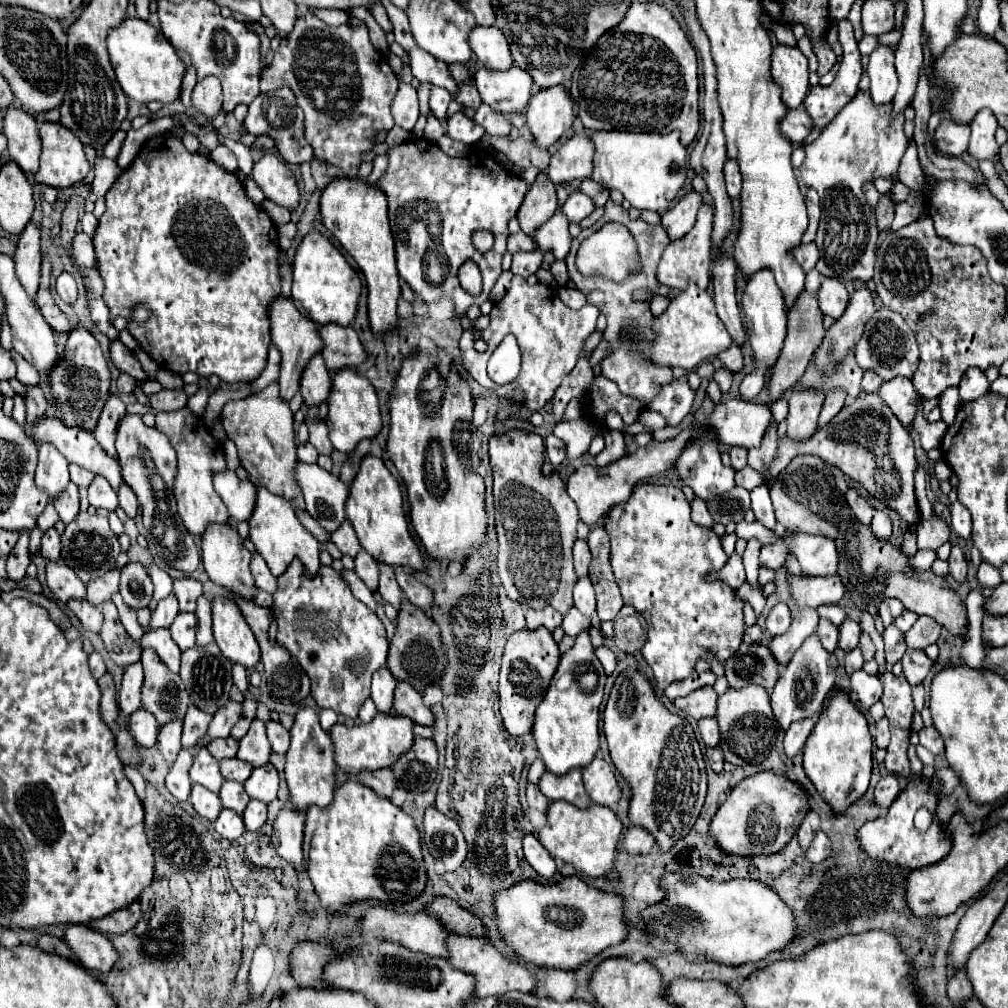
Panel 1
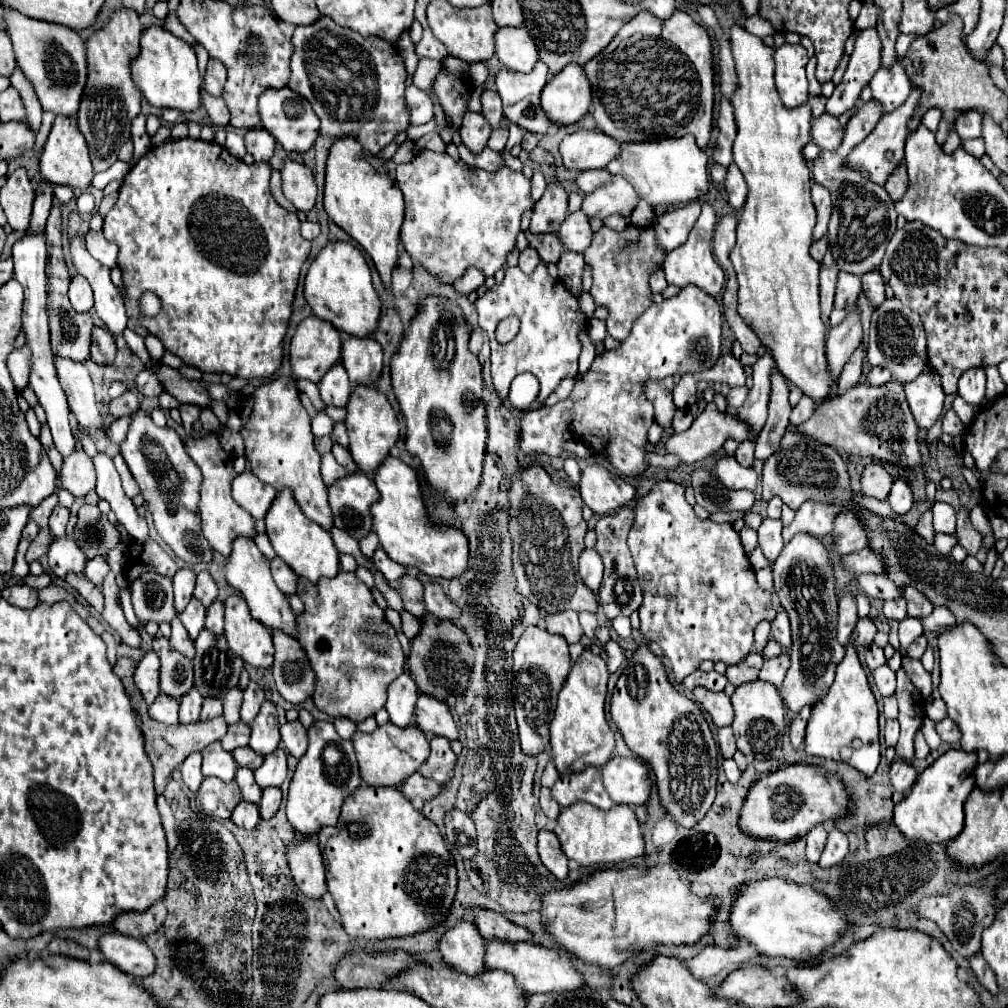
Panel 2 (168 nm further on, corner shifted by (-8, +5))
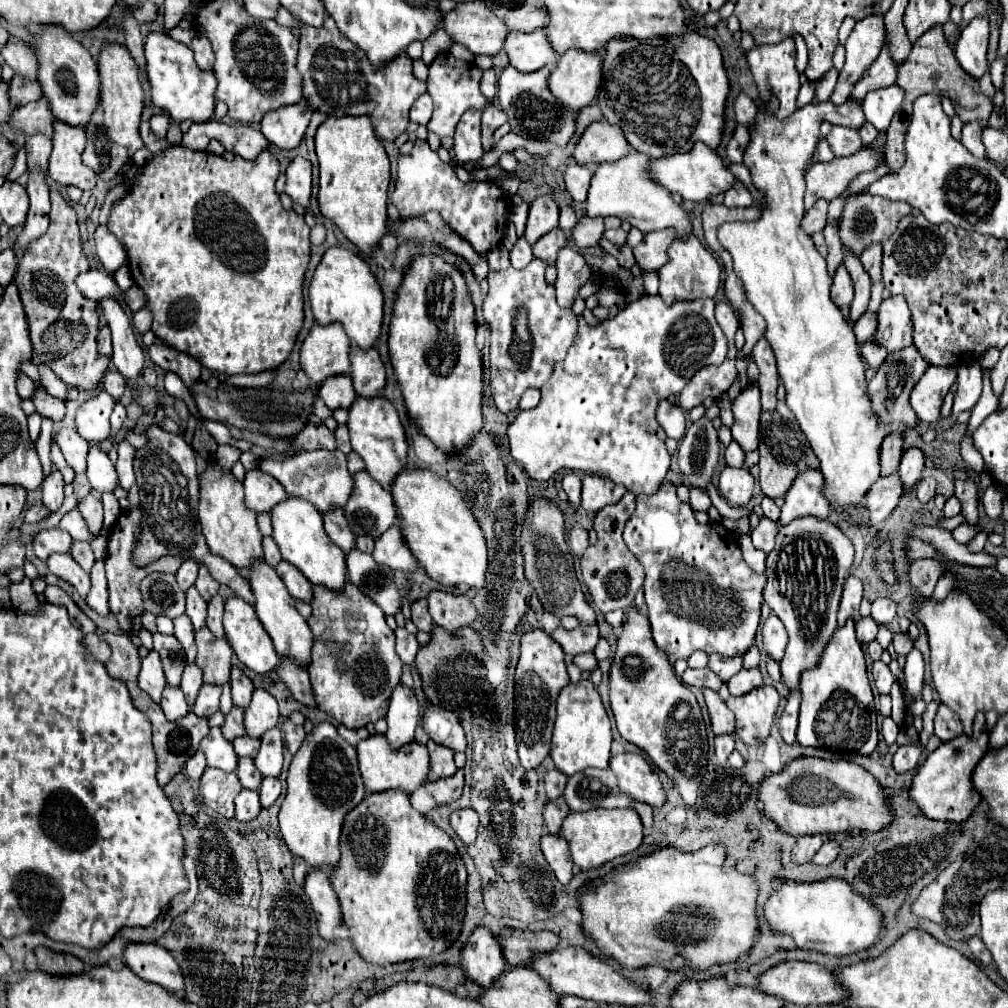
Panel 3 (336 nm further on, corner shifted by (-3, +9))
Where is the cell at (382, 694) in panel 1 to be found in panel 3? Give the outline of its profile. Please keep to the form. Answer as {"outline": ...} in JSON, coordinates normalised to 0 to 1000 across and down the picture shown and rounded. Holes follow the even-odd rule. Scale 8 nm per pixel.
{"outline":[[[393,679],[387,690],[387,700],[383,708],[383,714],[385,714],[383,732],[389,738],[389,742],[397,742],[399,738],[405,738],[411,734],[415,712],[417,712],[417,700],[409,683],[401,679]]]}

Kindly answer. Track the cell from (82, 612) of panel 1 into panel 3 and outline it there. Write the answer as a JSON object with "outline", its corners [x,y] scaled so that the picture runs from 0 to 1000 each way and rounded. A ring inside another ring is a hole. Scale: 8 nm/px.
{"outline":[[[52,550],[46,560],[48,560],[48,563],[50,563],[52,569],[56,569],[58,573],[65,575],[67,579],[71,579],[81,593],[87,591],[89,571],[87,571],[87,567],[83,567],[83,565],[73,558],[73,554],[71,554],[69,550]]]}

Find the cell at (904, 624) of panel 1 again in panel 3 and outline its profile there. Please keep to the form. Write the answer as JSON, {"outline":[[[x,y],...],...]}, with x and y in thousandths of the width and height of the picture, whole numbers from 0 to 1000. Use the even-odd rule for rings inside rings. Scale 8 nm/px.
{"outline":[[[925,554],[909,556],[901,567],[903,585],[913,593],[923,593],[933,569],[935,569],[935,562],[931,556],[925,556]]]}

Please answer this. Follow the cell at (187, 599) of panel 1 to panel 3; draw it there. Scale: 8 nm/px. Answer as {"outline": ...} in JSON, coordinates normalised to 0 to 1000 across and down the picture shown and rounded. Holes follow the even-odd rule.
{"outline":[[[198,562],[198,565],[196,565],[196,573],[194,573],[194,585],[198,587],[198,591],[204,595],[204,597],[208,597],[208,593],[216,587],[216,583],[218,583],[218,579],[206,569],[206,565],[202,563],[202,562]]]}

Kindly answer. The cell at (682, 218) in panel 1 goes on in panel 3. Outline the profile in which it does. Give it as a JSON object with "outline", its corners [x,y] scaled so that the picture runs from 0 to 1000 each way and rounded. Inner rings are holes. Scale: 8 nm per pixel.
{"outline":[[[651,228],[643,230],[639,238],[629,246],[631,262],[637,268],[655,268],[663,260],[661,248],[671,238],[671,228]]]}

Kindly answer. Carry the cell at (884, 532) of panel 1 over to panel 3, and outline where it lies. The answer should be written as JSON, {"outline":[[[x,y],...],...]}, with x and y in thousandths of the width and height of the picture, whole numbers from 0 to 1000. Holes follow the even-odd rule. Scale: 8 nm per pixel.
{"outline":[[[901,444],[895,450],[893,456],[893,478],[897,478],[897,488],[903,488],[909,478],[915,474],[915,466],[917,466],[917,450],[911,444]]]}

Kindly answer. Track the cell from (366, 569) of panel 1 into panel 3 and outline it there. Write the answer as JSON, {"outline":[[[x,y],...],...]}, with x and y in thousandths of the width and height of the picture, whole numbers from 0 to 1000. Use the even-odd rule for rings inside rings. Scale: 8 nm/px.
{"outline":[[[387,522],[377,534],[373,534],[373,544],[369,552],[373,554],[373,558],[385,562],[387,565],[399,565],[407,569],[415,563],[411,552],[399,538],[397,526],[393,522]]]}

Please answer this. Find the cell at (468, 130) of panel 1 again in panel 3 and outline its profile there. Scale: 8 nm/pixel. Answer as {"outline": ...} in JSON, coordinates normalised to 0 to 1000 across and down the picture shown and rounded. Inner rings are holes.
{"outline":[[[462,109],[452,125],[450,155],[454,163],[474,161],[480,153],[476,135],[476,109]]]}

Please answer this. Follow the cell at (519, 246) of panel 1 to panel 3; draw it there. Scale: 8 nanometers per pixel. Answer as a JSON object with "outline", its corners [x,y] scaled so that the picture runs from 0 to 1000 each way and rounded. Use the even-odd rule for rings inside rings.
{"outline":[[[552,226],[552,228],[546,228],[540,236],[536,236],[536,240],[528,242],[528,248],[532,256],[542,258],[544,262],[550,262],[554,248],[560,244],[562,244],[562,232],[556,226]]]}

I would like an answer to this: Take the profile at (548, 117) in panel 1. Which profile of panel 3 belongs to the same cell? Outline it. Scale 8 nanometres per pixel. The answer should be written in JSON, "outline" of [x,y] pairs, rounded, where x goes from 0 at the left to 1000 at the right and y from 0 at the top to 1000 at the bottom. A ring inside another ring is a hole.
{"outline":[[[577,50],[560,52],[544,77],[548,95],[556,99],[558,105],[563,105],[563,109],[577,109],[593,93],[597,77],[595,63],[593,54],[581,54]]]}

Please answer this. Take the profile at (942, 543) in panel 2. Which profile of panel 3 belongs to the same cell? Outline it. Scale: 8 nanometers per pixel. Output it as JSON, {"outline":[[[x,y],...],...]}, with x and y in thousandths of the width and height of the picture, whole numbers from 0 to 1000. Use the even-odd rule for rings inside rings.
{"outline":[[[952,520],[948,526],[944,526],[944,532],[946,532],[948,538],[958,540],[958,538],[962,538],[972,526],[974,526],[972,520],[968,520],[968,524],[962,524],[962,522],[958,522],[958,520]]]}

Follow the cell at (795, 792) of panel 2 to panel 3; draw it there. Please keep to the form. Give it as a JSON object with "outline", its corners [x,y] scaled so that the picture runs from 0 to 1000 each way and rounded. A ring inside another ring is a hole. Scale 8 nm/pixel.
{"outline":[[[790,752],[778,760],[776,766],[758,772],[752,782],[752,796],[756,798],[756,808],[764,812],[776,825],[784,829],[798,827],[829,827],[829,825],[845,825],[845,823],[863,823],[871,825],[881,817],[881,800],[879,790],[873,778],[851,758],[841,754],[815,754],[815,752]]]}

